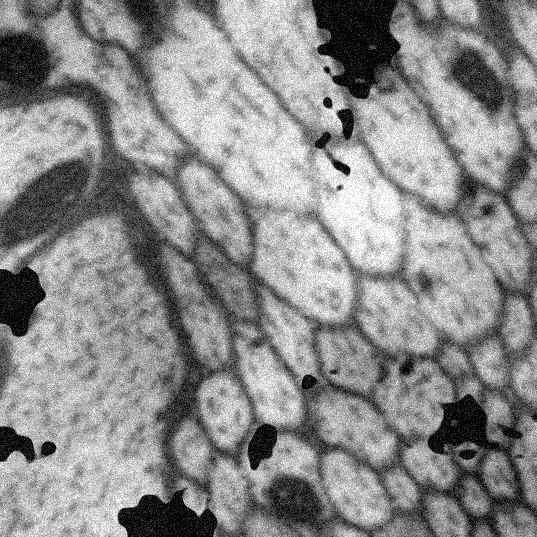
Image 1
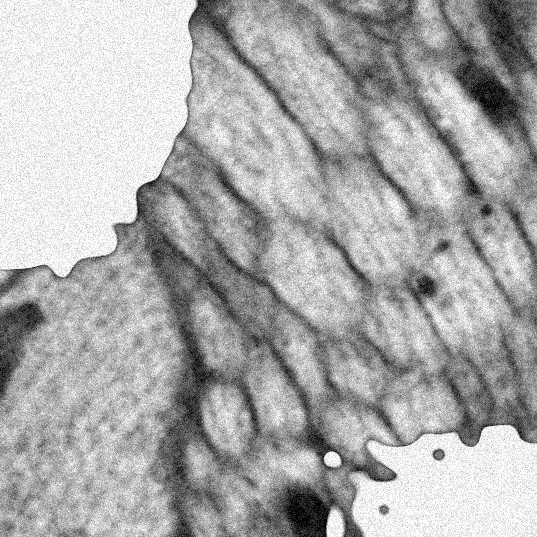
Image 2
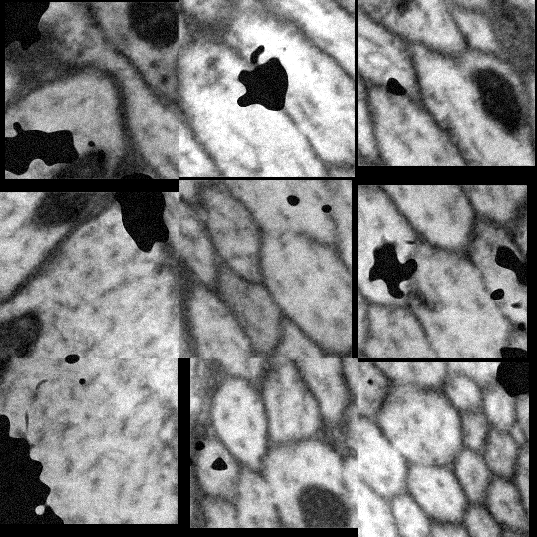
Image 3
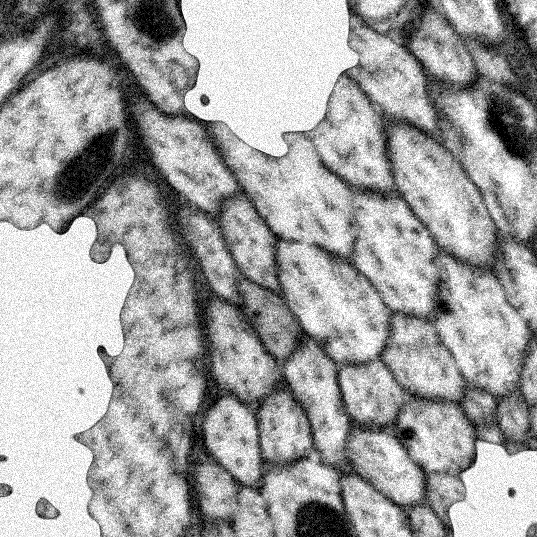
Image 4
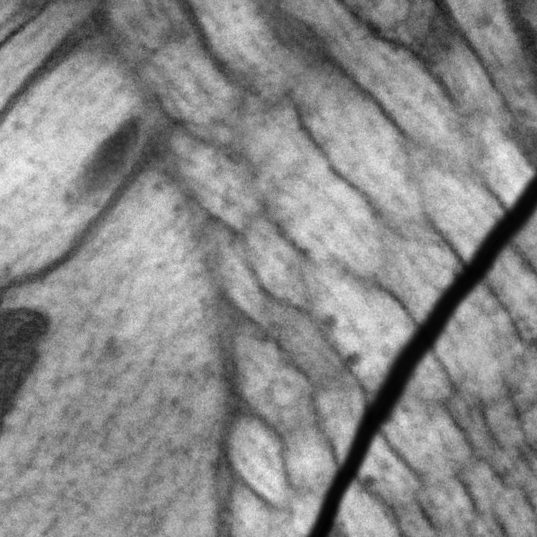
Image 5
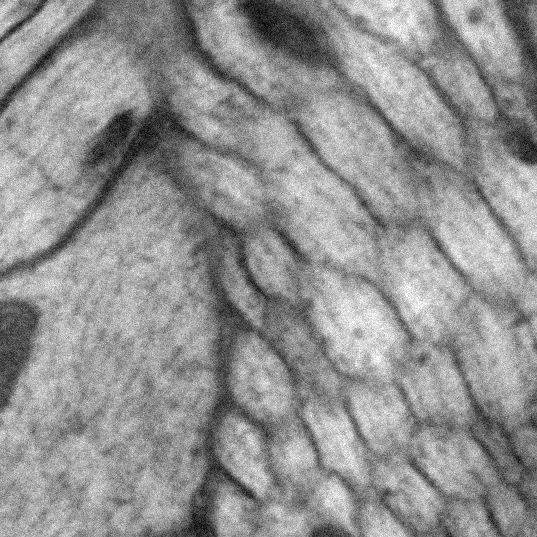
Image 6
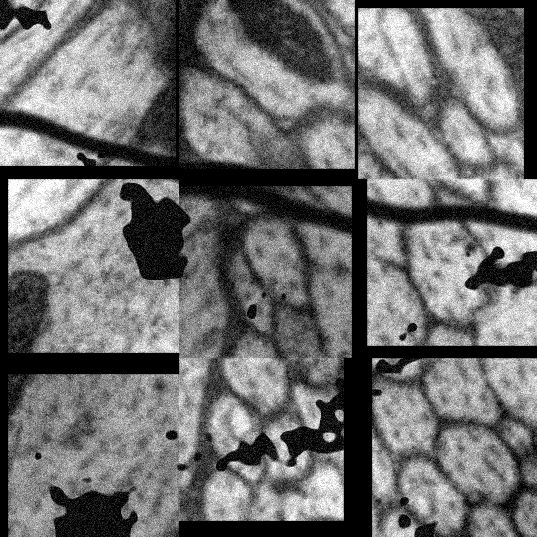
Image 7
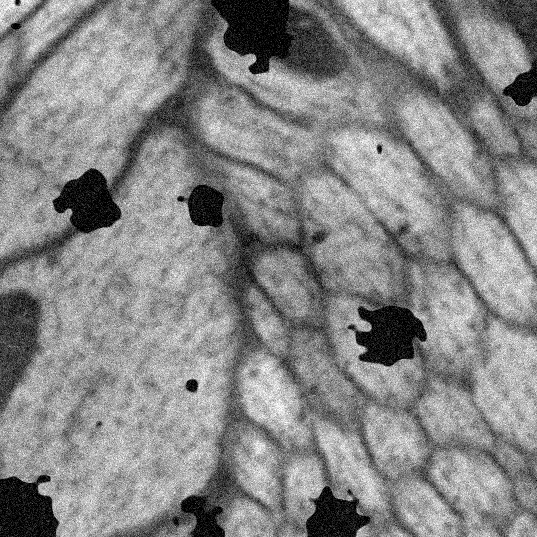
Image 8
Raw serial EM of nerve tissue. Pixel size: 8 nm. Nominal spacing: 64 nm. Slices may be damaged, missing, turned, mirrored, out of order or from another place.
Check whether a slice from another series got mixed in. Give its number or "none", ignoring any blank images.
none

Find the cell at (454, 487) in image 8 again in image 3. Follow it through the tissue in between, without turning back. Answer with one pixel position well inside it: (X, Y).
(424, 425)

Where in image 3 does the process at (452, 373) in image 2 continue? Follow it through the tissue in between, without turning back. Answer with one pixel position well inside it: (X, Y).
(465, 396)

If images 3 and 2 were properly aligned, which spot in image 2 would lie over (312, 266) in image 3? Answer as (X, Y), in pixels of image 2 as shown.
(318, 266)

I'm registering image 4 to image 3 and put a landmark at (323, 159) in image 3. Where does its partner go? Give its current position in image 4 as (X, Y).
(327, 161)

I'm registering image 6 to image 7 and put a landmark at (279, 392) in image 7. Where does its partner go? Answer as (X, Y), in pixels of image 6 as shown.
(293, 417)

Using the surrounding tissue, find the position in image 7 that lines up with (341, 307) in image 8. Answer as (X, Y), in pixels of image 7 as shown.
(336, 294)

